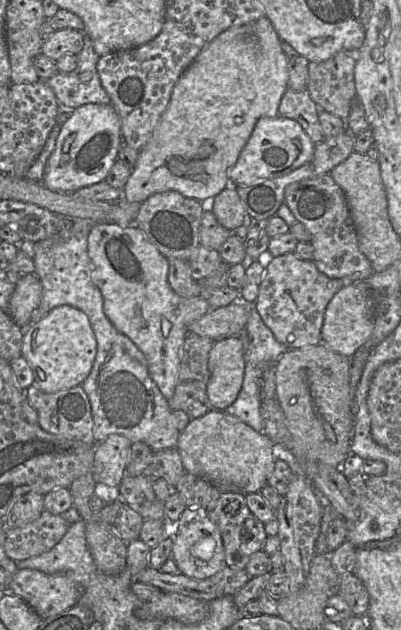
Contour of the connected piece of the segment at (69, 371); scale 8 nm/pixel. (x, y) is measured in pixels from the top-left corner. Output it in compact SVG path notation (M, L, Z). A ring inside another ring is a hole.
M68 305L58 306L39 322L21 328L24 334L22 356L34 375L31 385L44 393L55 393L81 385L90 374L97 354L97 341L84 312Z

